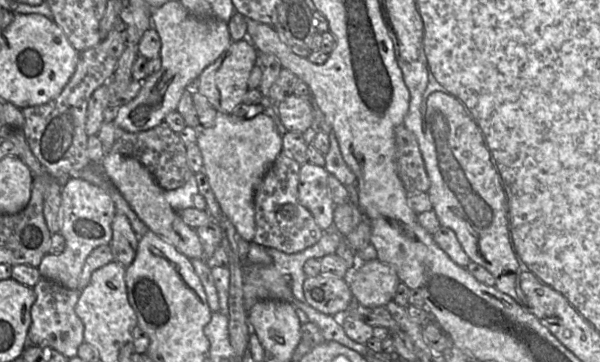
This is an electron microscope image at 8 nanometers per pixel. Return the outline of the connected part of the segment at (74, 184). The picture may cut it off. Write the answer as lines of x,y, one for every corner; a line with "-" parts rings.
70,177
61,189
60,233
66,241
60,254
47,253
38,270
41,277
69,289
77,289
79,277
90,253
97,247
110,244
113,236
112,222
116,206
111,196
102,188
86,180

